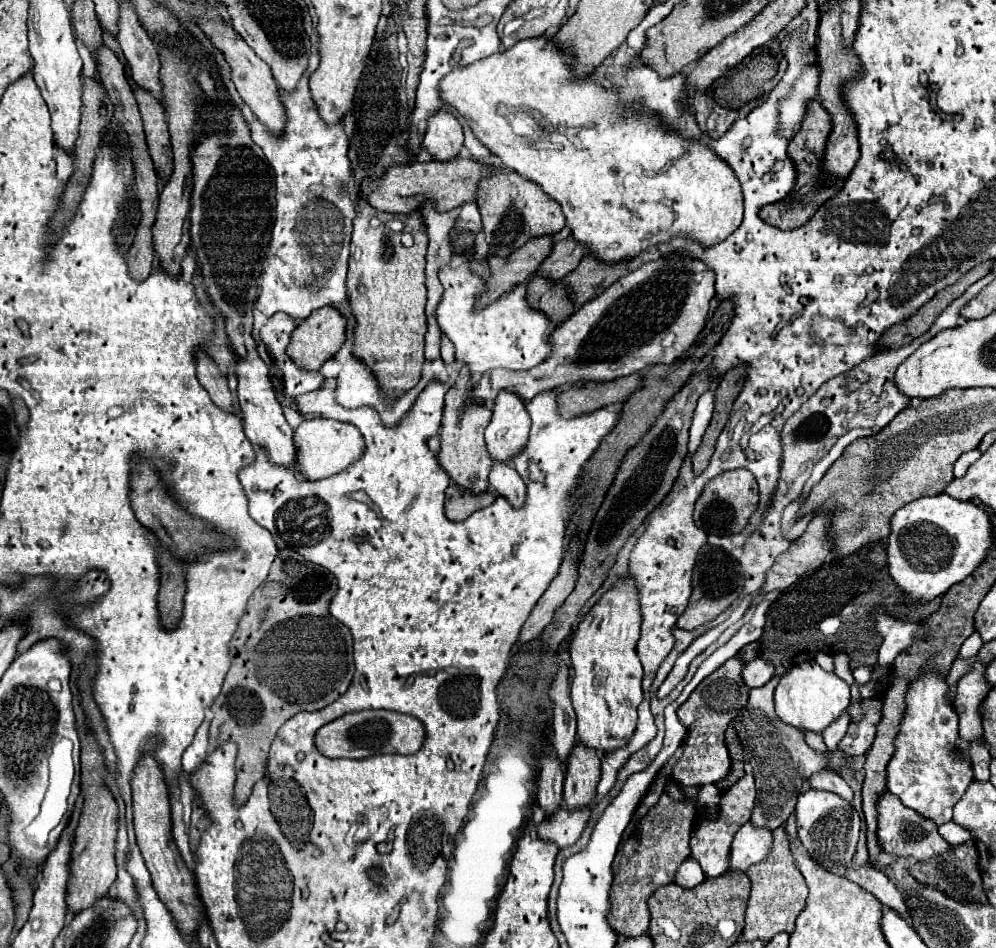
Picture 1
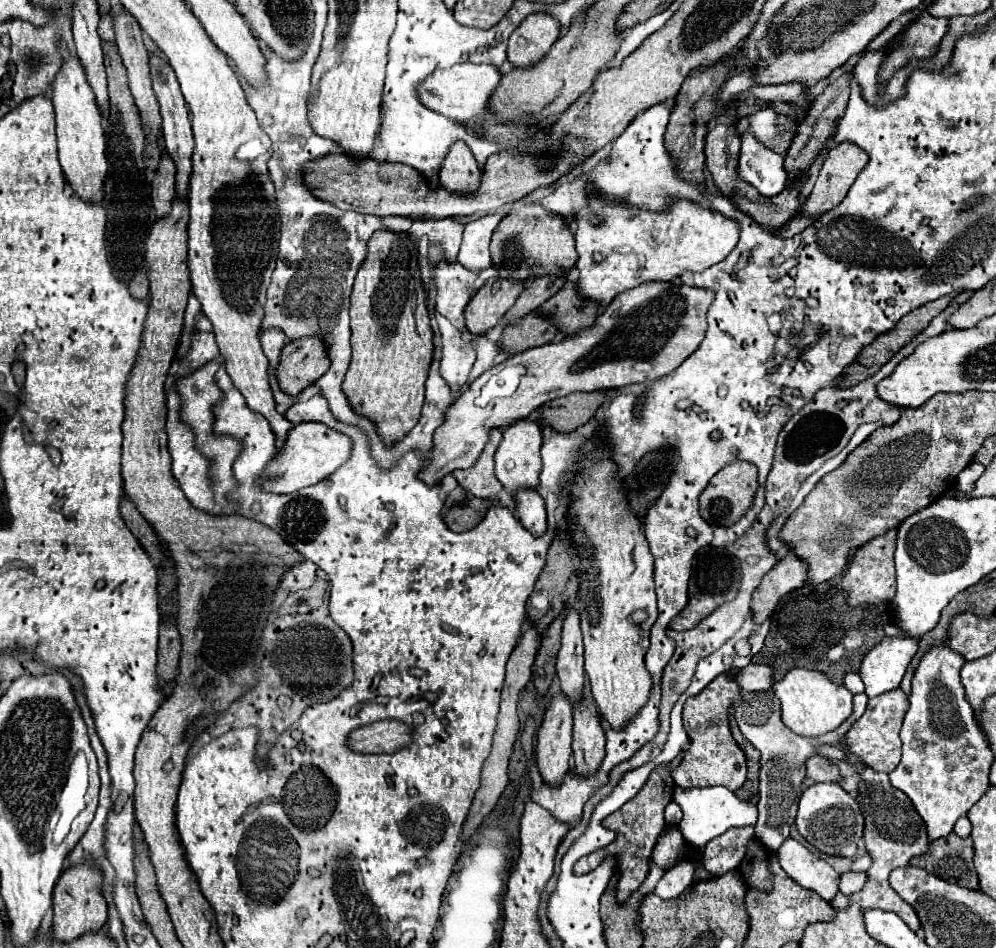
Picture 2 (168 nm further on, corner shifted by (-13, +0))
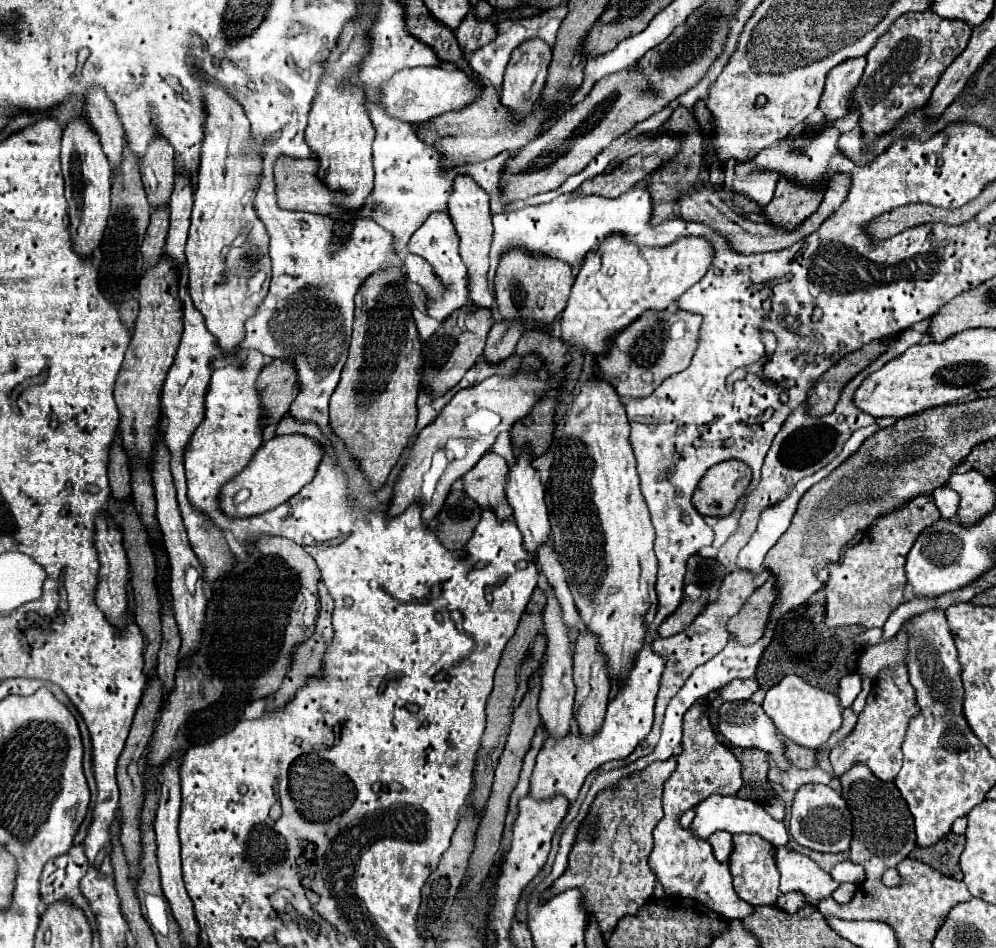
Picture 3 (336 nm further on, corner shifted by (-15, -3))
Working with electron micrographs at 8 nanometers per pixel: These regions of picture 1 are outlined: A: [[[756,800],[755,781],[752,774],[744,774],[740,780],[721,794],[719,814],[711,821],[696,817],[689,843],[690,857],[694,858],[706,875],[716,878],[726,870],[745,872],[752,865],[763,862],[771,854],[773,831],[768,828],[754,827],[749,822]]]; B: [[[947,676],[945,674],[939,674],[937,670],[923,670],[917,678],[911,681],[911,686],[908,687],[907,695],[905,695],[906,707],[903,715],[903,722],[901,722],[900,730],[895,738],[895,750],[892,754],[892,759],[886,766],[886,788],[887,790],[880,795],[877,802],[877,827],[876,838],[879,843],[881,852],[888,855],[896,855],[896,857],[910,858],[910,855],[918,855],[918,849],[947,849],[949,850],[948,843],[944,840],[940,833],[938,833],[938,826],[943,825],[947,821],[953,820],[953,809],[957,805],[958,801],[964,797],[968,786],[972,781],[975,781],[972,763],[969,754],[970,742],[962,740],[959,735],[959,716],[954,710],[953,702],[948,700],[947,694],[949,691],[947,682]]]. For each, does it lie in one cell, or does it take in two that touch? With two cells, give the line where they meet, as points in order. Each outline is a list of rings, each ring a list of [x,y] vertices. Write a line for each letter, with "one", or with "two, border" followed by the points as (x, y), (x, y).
A: two, border (749, 822), (746, 822), (735, 833), (731, 841), (728, 856), (729, 869)
B: two, border (886, 790), (889, 790), (902, 803), (925, 818), (929, 818), (937, 826)

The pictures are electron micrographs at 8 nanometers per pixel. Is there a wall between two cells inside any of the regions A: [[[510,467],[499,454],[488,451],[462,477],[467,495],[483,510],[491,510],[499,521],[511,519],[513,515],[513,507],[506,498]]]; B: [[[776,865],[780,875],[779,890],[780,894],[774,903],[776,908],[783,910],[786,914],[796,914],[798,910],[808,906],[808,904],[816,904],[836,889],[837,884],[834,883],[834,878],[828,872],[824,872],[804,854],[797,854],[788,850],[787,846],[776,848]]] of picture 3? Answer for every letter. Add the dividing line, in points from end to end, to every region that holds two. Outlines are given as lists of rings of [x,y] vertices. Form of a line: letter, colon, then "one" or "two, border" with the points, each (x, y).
A: one
B: two, border (780, 893), (792, 890), (800, 891), (810, 902)

